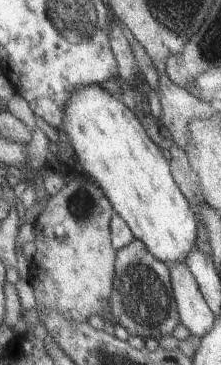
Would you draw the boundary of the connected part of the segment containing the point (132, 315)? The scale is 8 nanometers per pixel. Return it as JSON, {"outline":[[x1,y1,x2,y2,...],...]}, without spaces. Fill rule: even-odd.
{"outline":[[133,240,133,243,117,252,115,279,109,303,113,321,125,327,130,336,141,336,144,340,149,337,160,340,163,335,171,335,181,323,173,299,168,265,155,259,139,240]]}

